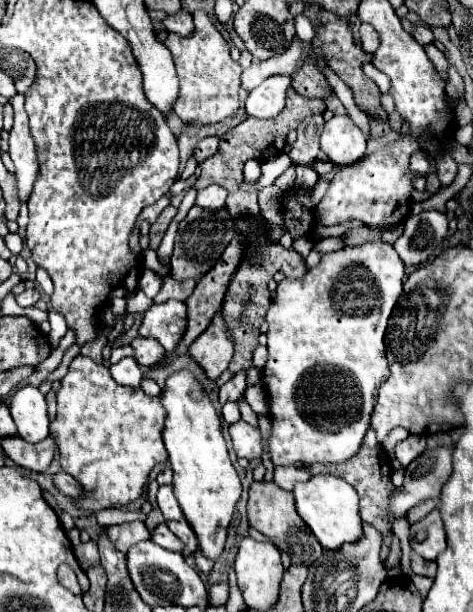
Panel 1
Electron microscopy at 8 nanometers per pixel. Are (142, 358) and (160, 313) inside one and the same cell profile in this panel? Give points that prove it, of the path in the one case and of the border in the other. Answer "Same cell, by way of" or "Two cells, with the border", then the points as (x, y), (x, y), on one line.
Two cells, with the border (139, 336), (155, 338), (168, 353)

